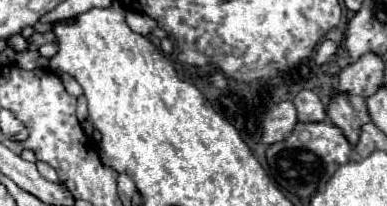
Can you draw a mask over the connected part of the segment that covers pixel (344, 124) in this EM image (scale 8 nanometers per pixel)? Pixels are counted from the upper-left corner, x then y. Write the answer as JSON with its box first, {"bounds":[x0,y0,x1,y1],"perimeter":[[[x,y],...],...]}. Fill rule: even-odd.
{"bounds":[327,92,371,146],"perimeter":[[[333,92],[327,116],[333,122],[333,126],[337,126],[345,134],[345,138],[349,140],[351,146],[355,146],[359,142],[361,126],[371,122],[371,118],[367,114],[367,102],[363,98],[337,96],[337,92]]]}

